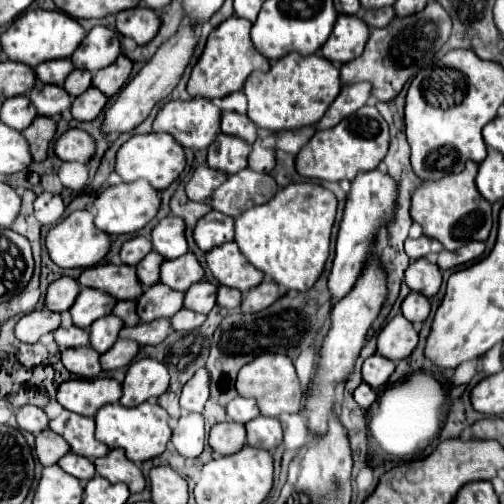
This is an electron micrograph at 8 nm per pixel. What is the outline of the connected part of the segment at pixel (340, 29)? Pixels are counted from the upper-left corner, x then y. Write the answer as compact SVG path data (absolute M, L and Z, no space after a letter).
M338 16L334 30L322 46L324 58L330 62L350 62L364 52L370 28L358 16Z

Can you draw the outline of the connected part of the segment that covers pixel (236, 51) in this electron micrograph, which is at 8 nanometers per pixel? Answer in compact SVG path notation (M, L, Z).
M232 16L228 20L224 20L210 36L206 42L206 48L198 60L198 64L194 66L190 80L188 80L188 94L190 96L204 96L204 98L224 98L232 92L238 92L244 88L246 78L254 72L266 72L270 70L270 60L266 56L262 56L252 40L250 40L250 28L252 24L244 18Z

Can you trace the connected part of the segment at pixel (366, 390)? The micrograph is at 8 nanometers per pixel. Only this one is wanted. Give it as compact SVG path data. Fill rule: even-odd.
M364 382L354 390L354 400L356 400L364 410L368 410L368 408L376 402L376 398L378 398L378 394L376 394L368 384L364 384Z

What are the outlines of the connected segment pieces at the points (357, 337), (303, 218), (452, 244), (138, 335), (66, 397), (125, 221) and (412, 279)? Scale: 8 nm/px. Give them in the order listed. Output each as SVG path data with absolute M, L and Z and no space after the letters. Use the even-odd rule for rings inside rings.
M372 256L366 262L366 268L364 268L362 276L358 278L358 282L354 284L354 288L332 310L332 326L330 326L330 330L324 338L322 350L320 350L320 364L318 364L318 372L316 372L314 386L312 386L312 398L308 402L308 428L312 434L318 436L318 434L326 432L326 420L330 416L334 416L334 410L336 410L334 388L342 380L348 380L348 374L354 368L356 356L360 354L360 350L364 346L364 336L382 308L384 296L386 296L384 268L380 266L378 256Z
M312 182L290 184L282 188L270 202L254 206L246 210L242 216L238 216L234 240L240 252L248 258L248 262L254 264L258 270L262 270L266 276L270 276L276 284L288 290L306 292L314 286L330 256L330 234L334 226L334 216L336 216L336 196L330 190Z
M468 160L466 168L460 174L450 174L436 182L424 182L412 194L410 216L418 222L428 238L442 242L446 250L458 250L472 240L484 242L492 228L492 212L490 202L478 192L474 178L478 172L478 164Z
M160 318L160 320L148 322L148 324L142 322L142 324L134 326L134 328L122 328L120 338L136 340L142 346L146 346L146 344L160 344L170 334L170 330L172 330L170 320L168 318Z
M76 378L58 388L58 402L76 414L94 416L98 408L118 402L122 386L114 378Z
M146 180L108 186L98 194L98 198L92 206L92 210L96 214L94 224L100 230L104 230L108 234L116 234L116 236L118 234L130 234L130 232L144 228L156 216L158 208L160 208L160 194L158 194L158 190L150 188L150 184Z
M426 258L412 260L408 270L406 270L404 282L408 284L408 288L412 292L418 292L418 294L424 294L424 296L430 298L440 290L442 272L440 272L440 268L436 264L432 264Z

